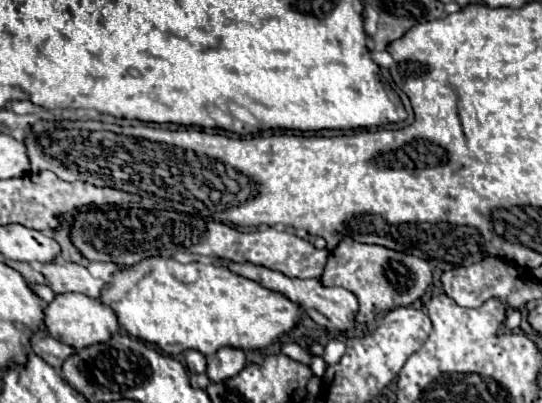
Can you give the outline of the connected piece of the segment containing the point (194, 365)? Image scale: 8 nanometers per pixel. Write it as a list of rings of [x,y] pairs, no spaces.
[[[185,351],[185,363],[187,363],[187,369],[191,373],[205,373],[207,369],[207,363],[205,363],[205,357],[199,353],[199,351]]]

